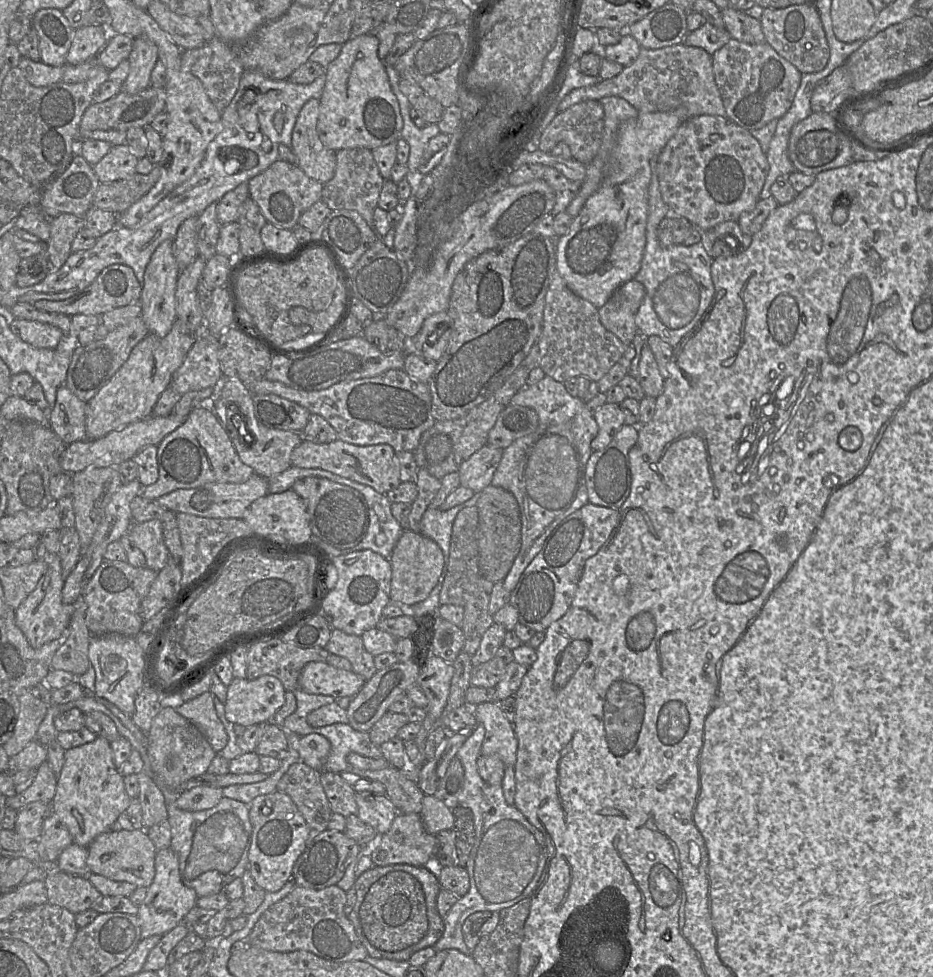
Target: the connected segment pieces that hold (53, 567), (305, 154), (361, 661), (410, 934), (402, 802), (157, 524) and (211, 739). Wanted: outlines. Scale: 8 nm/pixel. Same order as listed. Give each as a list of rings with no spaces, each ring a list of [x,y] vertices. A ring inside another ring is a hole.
[[[48,555],[46,572],[39,579],[35,589],[20,603],[15,610],[15,622],[33,648],[58,638],[68,627],[74,611],[73,604],[62,601],[62,588],[65,578],[62,574],[60,559],[57,555]]]
[[[312,98],[301,108],[292,131],[291,149],[296,158],[296,165],[310,178],[327,183],[335,174],[336,152],[326,147],[318,134],[317,122],[319,116],[320,100]]]
[[[332,629],[331,637],[325,648],[330,654],[335,654],[349,660],[352,665],[352,671],[366,681],[377,671],[374,656],[364,647],[361,636]]]
[[[404,871],[387,873],[370,887],[360,907],[359,918],[366,938],[380,950],[401,951],[418,943],[428,931],[425,893],[421,883]]]
[[[389,766],[381,770],[352,769],[346,771],[381,782],[385,786],[386,795],[399,813],[421,814],[425,794],[417,782],[411,780],[401,770]]]
[[[158,519],[133,522],[127,534],[135,546],[143,553],[146,566],[156,572],[168,562],[169,551],[163,539],[163,524]]]
[[[209,691],[184,702],[174,710],[200,730],[215,752],[221,751],[226,746],[228,735],[217,716],[213,697]]]

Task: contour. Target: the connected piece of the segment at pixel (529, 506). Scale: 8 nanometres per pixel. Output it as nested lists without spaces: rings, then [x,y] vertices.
[[[545,377],[538,383],[523,387],[510,400],[512,406],[524,406],[535,410],[539,424],[531,434],[515,440],[503,450],[491,484],[501,487],[514,495],[521,512],[521,548],[514,564],[503,580],[506,590],[511,592],[517,585],[522,573],[543,547],[549,532],[559,520],[567,517],[586,505],[588,493],[586,487],[586,464],[592,454],[591,442],[598,434],[598,424],[580,398],[571,396],[562,382]]]

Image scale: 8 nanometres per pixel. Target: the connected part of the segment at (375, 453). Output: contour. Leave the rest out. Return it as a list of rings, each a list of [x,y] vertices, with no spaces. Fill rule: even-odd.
[[[303,438],[291,453],[291,465],[299,468],[319,468],[387,494],[401,483],[395,450],[388,444],[359,446],[337,439],[318,444]]]

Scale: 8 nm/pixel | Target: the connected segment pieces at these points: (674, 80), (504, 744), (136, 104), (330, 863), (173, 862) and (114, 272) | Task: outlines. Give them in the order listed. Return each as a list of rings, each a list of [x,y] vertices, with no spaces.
[[[683,43],[660,49],[642,48],[637,59],[615,77],[577,88],[559,103],[558,111],[587,100],[617,96],[625,99],[639,112],[671,112],[686,121],[700,115],[727,118],[723,101],[715,82],[712,55],[704,49]]]
[[[483,702],[473,707],[474,714],[485,729],[482,755],[498,756],[505,767],[514,767],[518,740],[513,724],[507,719],[498,702]]]
[[[149,86],[138,94],[130,95],[123,91],[100,103],[92,103],[84,112],[79,128],[79,139],[86,139],[86,133],[95,130],[118,130],[126,132],[133,127],[149,127],[159,113],[165,111],[166,90]]]
[[[326,829],[314,839],[309,840],[292,870],[292,880],[297,886],[320,890],[336,885],[342,879],[349,864],[362,855],[363,847],[345,832]]]
[[[170,847],[157,851],[153,881],[147,888],[145,899],[138,906],[141,939],[153,935],[163,936],[182,923],[185,915],[196,906],[197,898],[196,892],[182,881],[179,860],[175,852]]]
[[[114,264],[103,269],[96,279],[78,294],[60,301],[38,300],[33,306],[44,312],[73,316],[77,314],[101,316],[115,308],[139,303],[142,286],[132,268]]]

